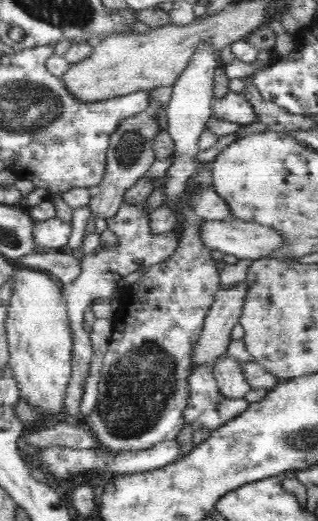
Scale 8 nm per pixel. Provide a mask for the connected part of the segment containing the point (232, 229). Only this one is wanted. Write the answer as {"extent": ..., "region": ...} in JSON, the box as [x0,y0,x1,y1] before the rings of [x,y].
{"extent":[200,219,282,261],"region":[[[235,219],[201,224],[200,240],[205,249],[225,252],[242,261],[261,259],[282,245],[282,237],[271,227]]]}

